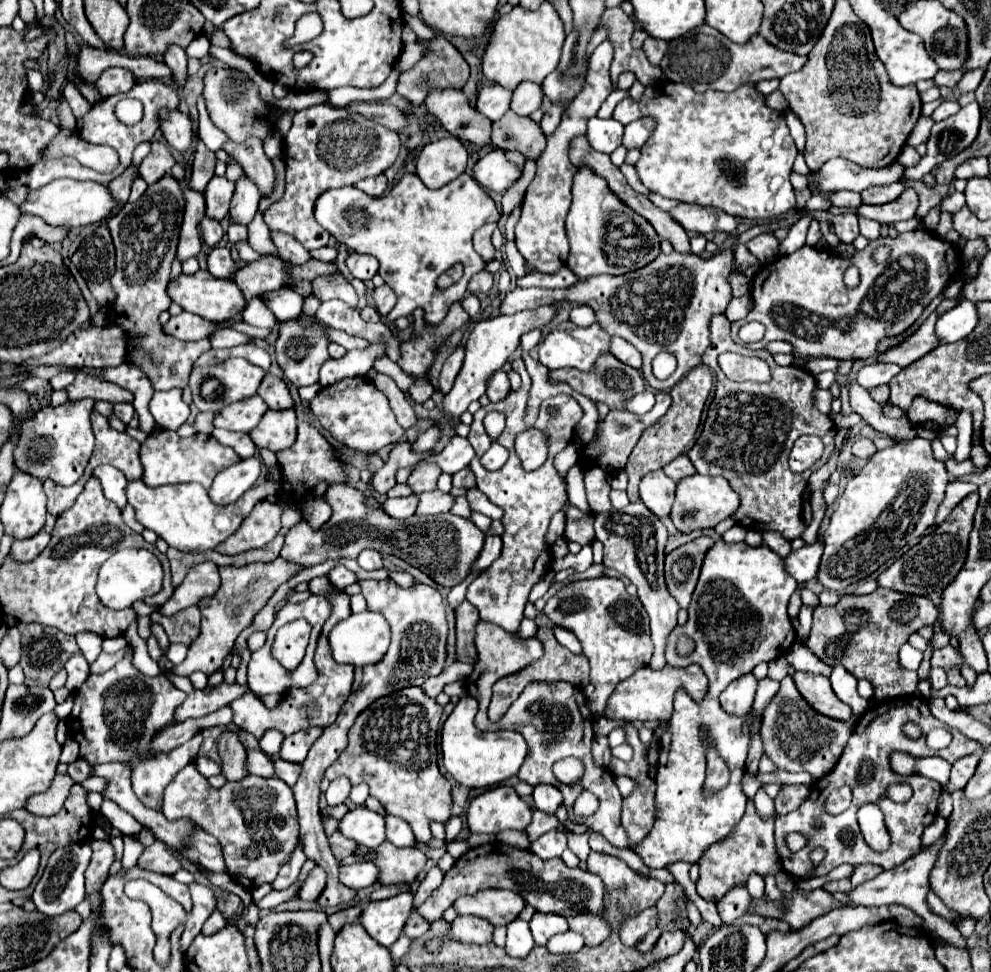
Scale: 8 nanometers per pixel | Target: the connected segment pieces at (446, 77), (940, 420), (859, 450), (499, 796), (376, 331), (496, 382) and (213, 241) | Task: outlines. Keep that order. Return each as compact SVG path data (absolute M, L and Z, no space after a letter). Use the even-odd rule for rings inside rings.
M436 36L428 44L430 44L428 54L412 70L408 70L398 80L398 90L396 92L402 94L402 96L406 96L414 106L418 106L420 102L424 102L428 90L434 90L434 88L462 88L468 82L468 76L470 76L470 68L466 64L466 60L454 48L452 42L448 42L444 36Z
M918 396L910 410L908 410L908 420L914 424L914 426L922 426L922 424L928 424L928 422L934 422L936 426L944 428L946 426L946 414L948 414L948 408L946 406L940 406L938 402L932 402L924 396Z
M858 440L852 447L852 453L859 458L870 458L876 452L876 446L872 444L872 440ZM870 450L870 454L866 452Z
M498 786L470 802L466 824L472 834L498 834L502 830L524 830L532 820L530 806L518 798L512 786Z
M342 300L322 302L322 306L316 312L316 318L330 328L344 330L348 335L366 338L366 340L378 342L378 344L386 344L386 356L392 362L400 360L400 340L394 336L394 332L382 322L378 322L378 324L364 322L360 318L358 310L350 308Z
M496 370L492 374L492 378L488 380L488 388L486 388L486 394L490 398L490 402L498 402L502 398L506 398L510 390L510 382L508 382L508 376L504 370Z
M204 218L200 226L202 226L202 240L204 240L204 244L214 248L222 240L222 234L224 234L222 226L216 220L210 220L210 218Z

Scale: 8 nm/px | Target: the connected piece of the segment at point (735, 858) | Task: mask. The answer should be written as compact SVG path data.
M748 800L746 812L742 816L742 820L738 822L738 826L734 828L732 834L728 834L728 838L714 842L712 846L706 848L706 852L702 854L702 858L698 860L700 866L700 878L696 882L696 890L702 898L718 902L736 882L746 882L750 872L758 872L758 874L778 874L780 872L780 860L776 858L776 848L774 848L774 830L772 830L774 822L768 820L760 820L760 816L754 810L752 800Z

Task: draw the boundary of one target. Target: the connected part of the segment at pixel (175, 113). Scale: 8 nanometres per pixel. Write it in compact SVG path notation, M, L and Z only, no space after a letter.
M164 110L164 114L160 114L160 130L164 134L164 140L184 152L192 146L194 134L192 134L192 122L186 114L182 114L180 110Z

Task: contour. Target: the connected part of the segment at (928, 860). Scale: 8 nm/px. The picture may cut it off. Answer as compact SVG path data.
M940 842L936 846L932 846L932 850L920 850L920 854L916 854L914 858L910 858L908 862L904 862L904 866L896 866L896 870L886 870L882 874L878 874L876 878L852 888L846 896L852 904L862 904L862 906L882 906L882 904L902 904L910 910L914 910L922 920L922 928L950 944L954 944L956 948L966 948L966 940L960 936L960 932L956 930L954 924L948 924L944 918L936 916L928 902L926 902L926 894L930 892L930 882L928 882L928 876L930 876L930 870L936 862L936 854L940 850Z

